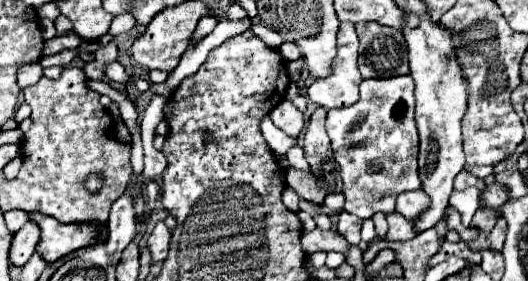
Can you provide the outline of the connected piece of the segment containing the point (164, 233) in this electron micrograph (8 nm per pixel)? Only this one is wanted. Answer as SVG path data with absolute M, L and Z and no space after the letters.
M159 221L153 229L153 233L149 235L149 241L147 241L153 261L157 261L157 263L165 261L167 251L169 251L169 239L171 239L171 231L165 227L163 221Z

